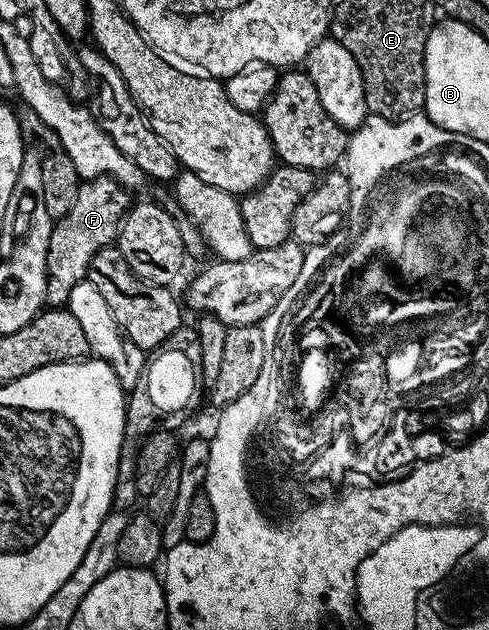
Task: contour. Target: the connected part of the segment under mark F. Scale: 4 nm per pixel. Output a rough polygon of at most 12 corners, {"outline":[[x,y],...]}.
{"outline":[[85,180],[46,250],[45,301],[67,305],[120,235],[129,189]]}

